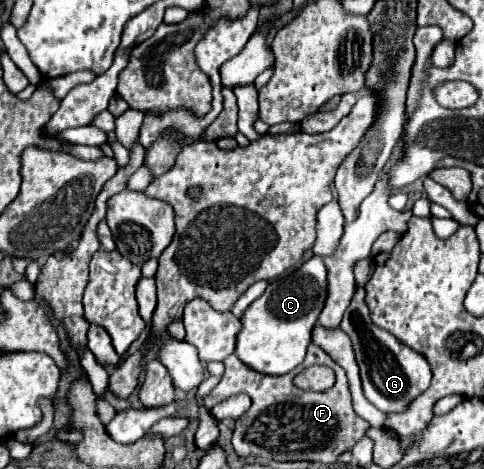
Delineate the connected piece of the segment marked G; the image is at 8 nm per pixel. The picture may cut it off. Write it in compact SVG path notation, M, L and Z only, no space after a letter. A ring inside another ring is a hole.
M356 286L356 292L352 296L350 308L344 314L342 320L342 330L352 338L352 346L356 352L356 360L360 366L360 376L362 376L362 386L366 398L382 412L404 412L408 410L410 402L420 396L420 392L426 392L432 380L432 372L424 356L418 352L412 352L412 348L400 344L396 338L392 338L390 332L384 332L382 328L376 328L368 316L368 306L366 306L366 290L364 286Z

